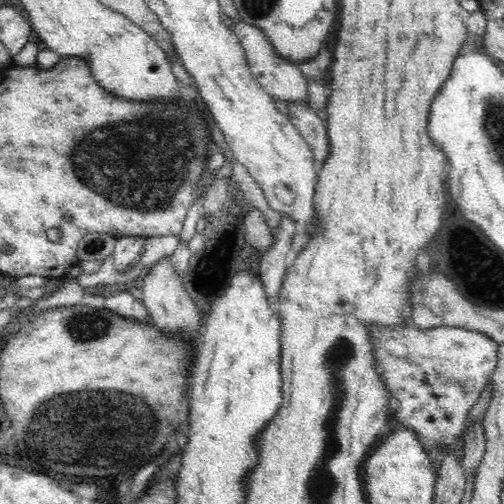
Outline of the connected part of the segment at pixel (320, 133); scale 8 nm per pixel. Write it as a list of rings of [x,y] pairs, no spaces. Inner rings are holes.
[[[306,101],[289,102],[287,105],[289,120],[306,139],[313,152],[314,166],[320,170],[329,153],[329,136],[325,122]]]

